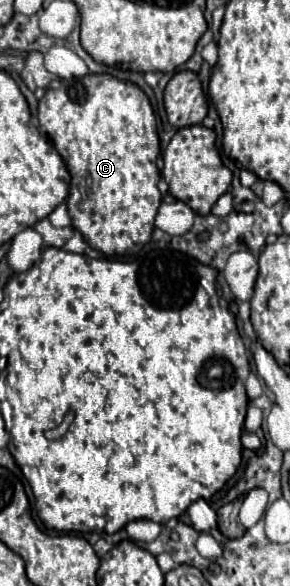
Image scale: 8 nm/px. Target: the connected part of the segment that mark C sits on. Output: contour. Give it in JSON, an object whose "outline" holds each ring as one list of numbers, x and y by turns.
{"outline":[[87,74,75,80,61,80,47,88,45,96,39,100,37,118,41,132,53,142,71,172,67,210,73,228,83,234,91,248,101,250,105,256,137,254,151,240,155,214,161,204,161,192,157,188,160,180,157,168,159,136,155,114,145,92,131,82,121,82,107,74]]}

